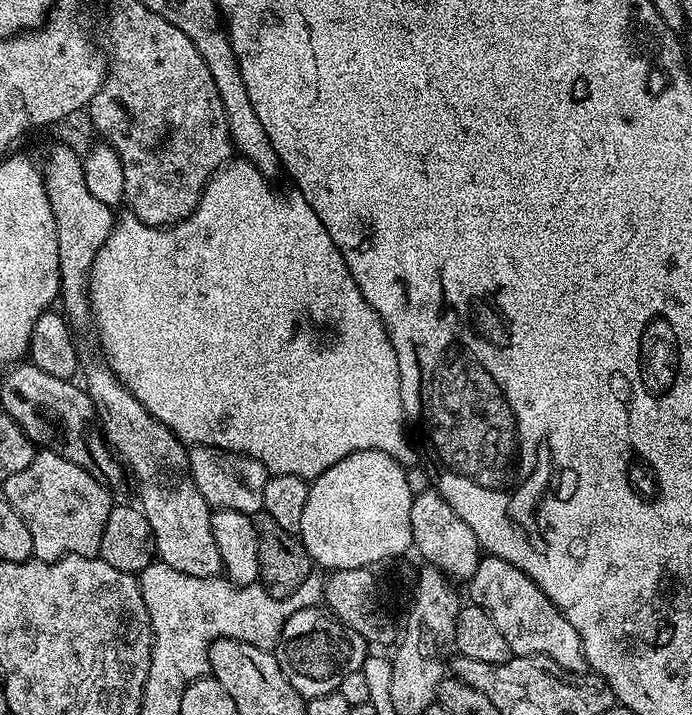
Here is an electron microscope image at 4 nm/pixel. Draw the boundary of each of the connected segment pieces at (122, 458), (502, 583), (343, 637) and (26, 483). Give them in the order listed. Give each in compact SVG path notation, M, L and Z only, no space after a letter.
M99 363L83 369L82 387L96 407L98 427L109 449L136 483L138 507L146 522L150 522L159 563L182 574L219 577L222 565L212 533L212 512L188 472L188 448L144 409L119 378L112 375L111 368Z
M481 555L478 570L470 581L471 603L490 614L502 638L510 645L513 656L549 656L569 674L580 674L588 668L578 630L570 626L564 615L542 594L542 590L525 572L497 556Z
M317 606L292 611L280 631L280 643L274 649L280 669L286 674L290 686L305 698L321 696L339 689L346 674L361 671L370 655L370 645L350 626L346 626L327 607Z
M51 450L37 451L36 456L26 466L26 470L18 470L18 474L10 474L10 478L2 481L2 491L14 506L14 510L26 522L26 530L30 530L32 556L38 560L61 560L64 556L99 557L102 530L106 526L106 518L114 506L109 489L99 480L95 480L86 469L78 466L73 460L62 458Z

